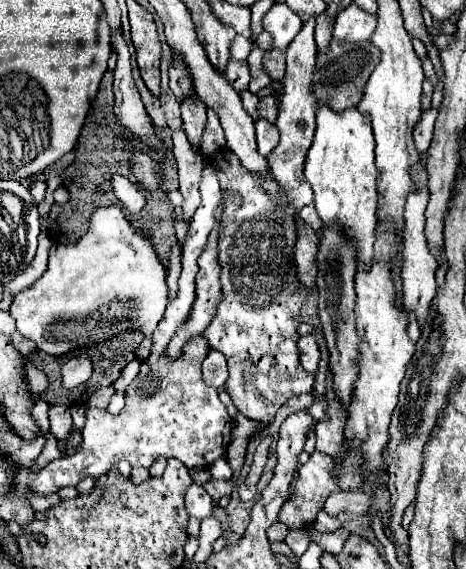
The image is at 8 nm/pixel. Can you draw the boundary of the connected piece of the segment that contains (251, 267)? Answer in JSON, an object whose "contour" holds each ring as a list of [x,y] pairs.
{"contour":[[[309,19],[303,29],[297,33],[297,37],[287,47],[287,73],[283,79],[285,91],[281,95],[281,107],[277,117],[277,129],[281,133],[279,145],[271,151],[271,177],[277,181],[279,189],[283,191],[283,197],[279,203],[271,201],[271,197],[261,189],[261,183],[255,175],[251,175],[241,161],[229,153],[219,151],[211,157],[211,165],[217,171],[217,177],[221,181],[223,191],[223,215],[221,215],[221,241],[219,241],[219,265],[221,265],[221,283],[223,283],[223,299],[217,307],[217,315],[209,329],[205,329],[205,337],[211,345],[211,349],[219,351],[227,359],[229,367],[229,379],[223,385],[227,395],[231,397],[233,405],[249,419],[271,423],[277,409],[291,397],[301,393],[313,391],[313,375],[309,375],[299,361],[297,341],[299,341],[299,319],[301,317],[317,317],[317,293],[313,289],[305,289],[305,285],[297,279],[297,265],[293,261],[295,243],[297,243],[297,215],[299,211],[313,203],[313,191],[311,185],[305,181],[303,165],[307,151],[313,141],[315,133],[315,111],[317,111],[317,97],[313,95],[313,69],[315,69],[315,57],[317,47],[313,39],[315,19]]]}

